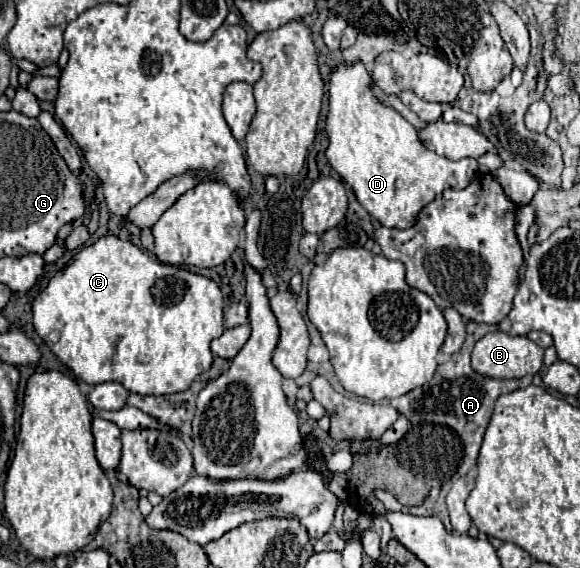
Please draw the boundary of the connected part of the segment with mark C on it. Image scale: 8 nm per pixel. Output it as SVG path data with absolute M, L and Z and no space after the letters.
M106 235L102 239L98 239L94 245L90 247L82 247L74 257L72 257L72 263L68 267L64 267L62 271L58 271L48 287L34 299L32 303L32 315L34 315L34 327L36 327L36 333L42 337L42 341L54 351L54 355L84 383L88 385L100 385L100 383L108 383L108 381L116 381L120 385L124 385L128 391L132 393L138 393L138 395L166 395L166 393L180 393L180 391L186 391L190 387L190 383L204 371L210 369L212 365L212 353L210 353L210 343L212 339L220 337L224 327L224 317L222 317L222 309L224 309L224 303L222 303L222 291L220 287L202 277L202 275L196 275L196 273L190 273L186 269L180 269L180 267L174 267L174 265L166 265L166 263L160 263L158 259L150 257L148 253L144 253L142 249L138 249L136 245L132 245L130 241L122 241L114 235Z

